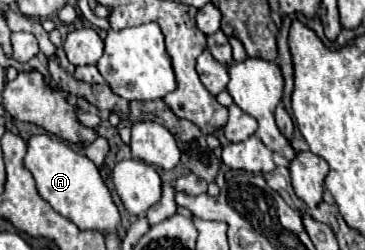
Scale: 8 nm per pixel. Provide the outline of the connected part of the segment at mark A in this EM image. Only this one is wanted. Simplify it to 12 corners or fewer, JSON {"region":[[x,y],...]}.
{"region":[[51,135],[23,159],[39,195],[79,229],[117,231],[99,169]]}

